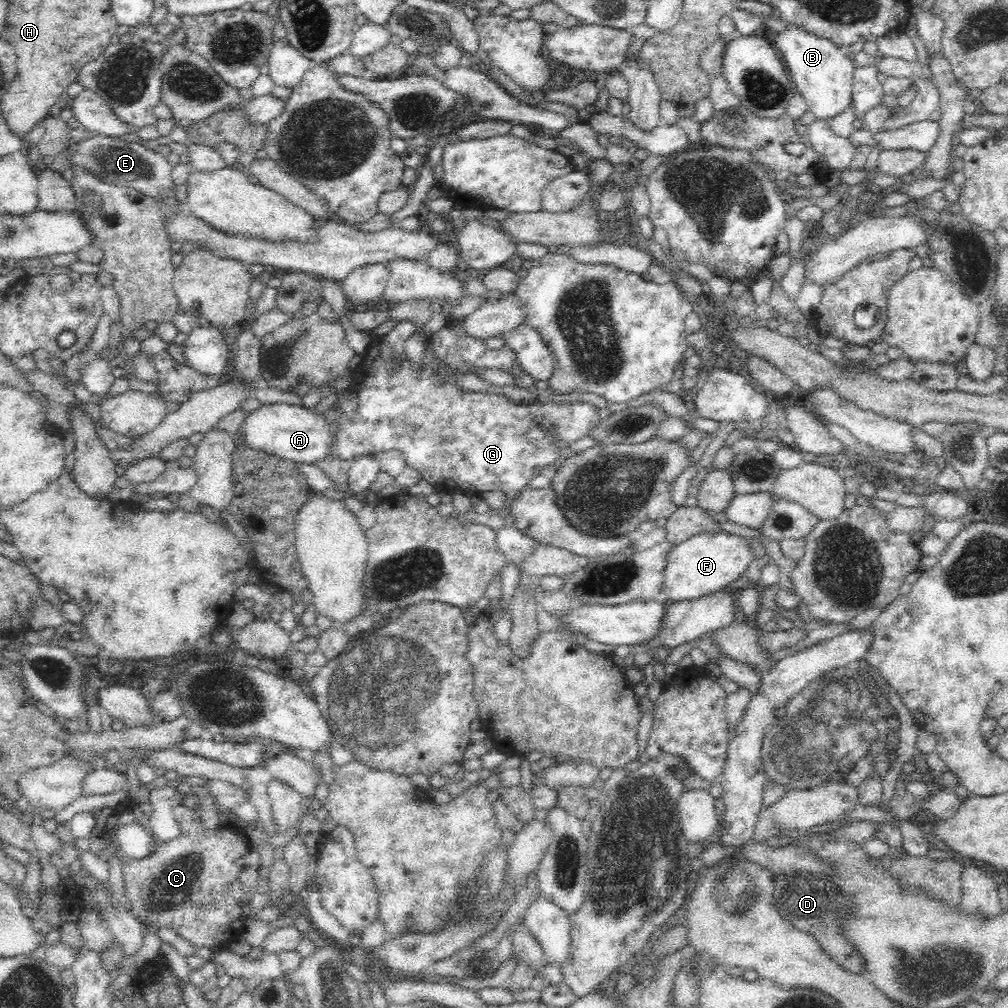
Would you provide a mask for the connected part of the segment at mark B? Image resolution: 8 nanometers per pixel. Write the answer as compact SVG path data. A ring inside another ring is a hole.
M790 23L778 34L768 35L787 77L794 86L794 91L806 99L808 110L813 112L815 120L826 121L848 105L851 106L851 86L855 67L854 60L842 54L844 48L838 50L839 46L830 39L815 36L803 27Z

